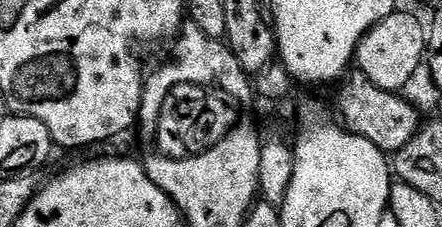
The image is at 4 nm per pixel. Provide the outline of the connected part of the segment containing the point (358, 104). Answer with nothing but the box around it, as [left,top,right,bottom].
[337,72,420,156]

